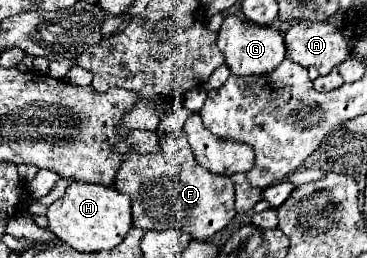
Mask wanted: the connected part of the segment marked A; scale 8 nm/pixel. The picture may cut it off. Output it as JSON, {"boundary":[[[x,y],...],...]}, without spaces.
{"boundary":[[[294,22],[284,42],[288,58],[302,66],[316,66],[320,74],[328,74],[348,56],[346,40],[328,22]]]}

